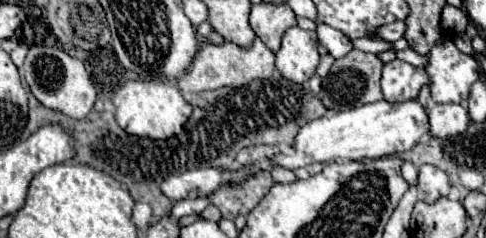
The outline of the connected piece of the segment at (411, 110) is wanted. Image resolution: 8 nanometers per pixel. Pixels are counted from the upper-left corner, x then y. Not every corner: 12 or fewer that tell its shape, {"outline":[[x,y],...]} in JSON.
{"outline":[[418,99],[306,123],[272,165],[380,159],[430,131]]}

